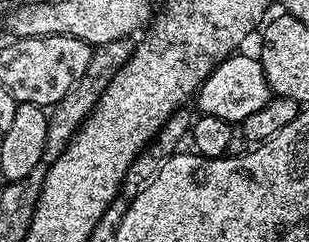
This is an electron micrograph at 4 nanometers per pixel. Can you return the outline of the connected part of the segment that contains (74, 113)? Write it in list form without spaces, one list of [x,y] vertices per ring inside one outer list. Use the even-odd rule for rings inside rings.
[[[128,37],[102,43],[92,50],[85,73],[75,82],[73,89],[69,89],[69,93],[65,93],[65,97],[61,97],[61,101],[57,101],[54,107],[50,108],[47,136],[45,137],[45,153],[43,154],[44,164],[50,165],[53,161],[57,161],[57,157],[61,157],[69,140],[75,136],[80,125],[87,120],[88,113],[95,107],[95,102],[101,97],[103,90],[113,81],[115,74],[131,59],[131,55],[135,52],[135,45],[136,40]]]

